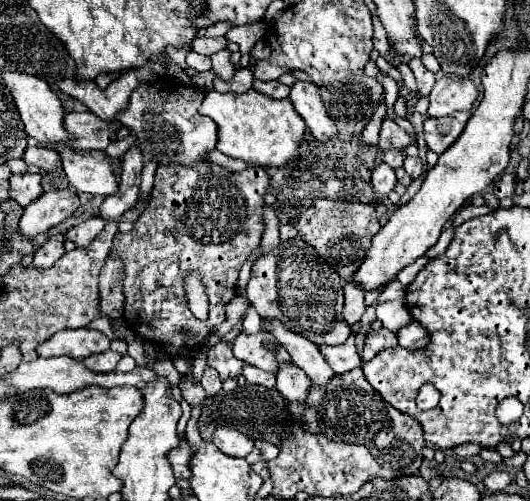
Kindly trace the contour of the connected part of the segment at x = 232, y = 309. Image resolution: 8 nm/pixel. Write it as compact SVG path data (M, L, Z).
M243 296L233 298L233 300L227 304L226 320L222 324L219 324L219 326L213 328L213 334L222 338L230 332L237 322L243 320L243 314L245 314L245 308L247 308L247 306L249 306L249 302L247 302Z

